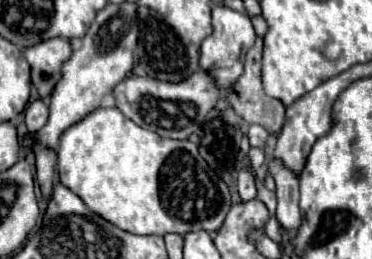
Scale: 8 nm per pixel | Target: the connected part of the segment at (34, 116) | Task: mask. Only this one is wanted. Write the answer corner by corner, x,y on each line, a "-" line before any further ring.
40,98
30,102
28,108
26,108
26,126
28,126
28,130
36,132
38,128
44,126
46,120
48,120
48,106

